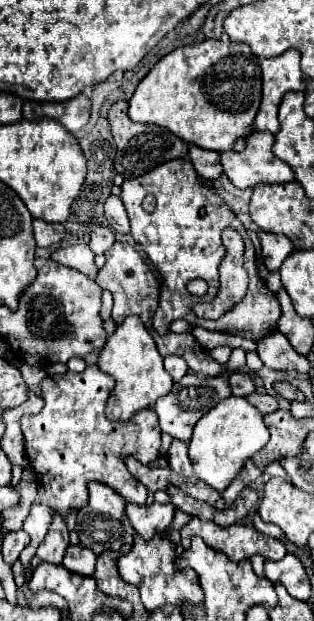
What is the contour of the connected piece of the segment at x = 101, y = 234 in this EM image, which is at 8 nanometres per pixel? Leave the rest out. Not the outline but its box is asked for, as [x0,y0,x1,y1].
[89,225,115,255]

